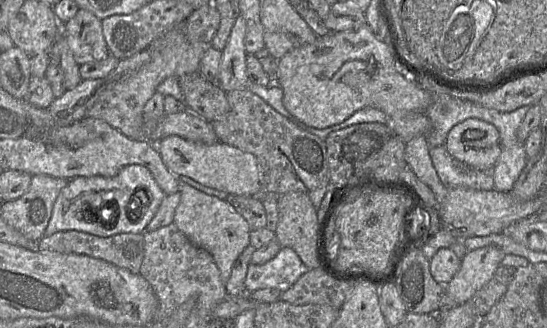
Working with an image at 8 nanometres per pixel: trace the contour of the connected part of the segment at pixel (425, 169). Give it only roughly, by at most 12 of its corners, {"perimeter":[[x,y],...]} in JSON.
{"perimeter":[[426,136],[406,142],[404,160],[440,203],[448,188],[433,167]]}

